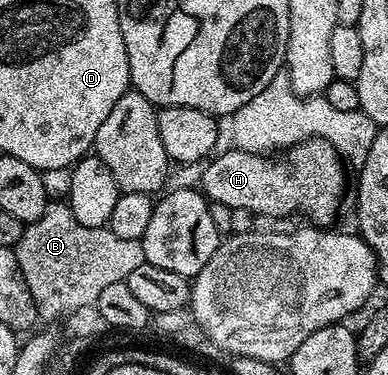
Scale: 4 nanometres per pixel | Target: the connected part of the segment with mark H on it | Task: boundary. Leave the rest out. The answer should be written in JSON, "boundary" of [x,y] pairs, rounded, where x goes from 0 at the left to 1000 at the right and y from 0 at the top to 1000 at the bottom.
{"boundary":[[[827,363],[789,368],[781,379],[745,392],[735,403],[729,432],[704,432],[686,411],[652,411],[637,400],[595,395],[570,411],[554,408],[528,435],[531,456],[521,464],[518,515],[541,539],[582,544],[606,565],[647,560],[655,571],[688,571],[696,581],[737,581],[745,571],[781,571],[802,595],[822,605],[848,605],[881,549],[881,525],[892,517],[892,453],[884,413],[845,371]]]}

